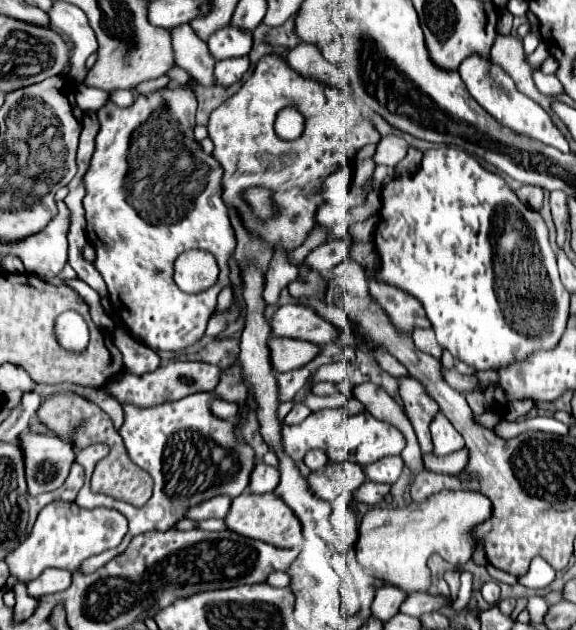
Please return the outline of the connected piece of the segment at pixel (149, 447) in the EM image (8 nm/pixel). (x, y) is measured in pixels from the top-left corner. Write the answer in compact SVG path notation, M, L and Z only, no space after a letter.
M203 392L203 394L185 396L175 402L149 406L149 408L137 408L133 404L123 404L125 420L123 420L123 426L119 428L119 434L123 438L125 450L136 465L141 466L145 472L149 472L155 484L153 496L141 508L125 504L105 494L91 492L89 480L91 480L93 468L99 460L103 460L109 454L109 446L93 444L89 448L75 452L77 456L75 460L85 468L85 486L79 490L75 504L87 510L93 510L99 506L113 508L113 510L119 510L129 520L129 532L125 534L123 542L113 550L101 552L97 556L89 556L89 560L85 560L81 568L77 568L81 574L95 572L103 564L107 564L113 556L121 554L133 536L151 532L151 530L173 528L173 524L183 518L189 506L195 506L219 494L227 494L231 498L243 494L243 490L249 484L249 474L255 466L255 454L243 442L233 422L219 420L211 414L209 402L211 402L211 394Z

